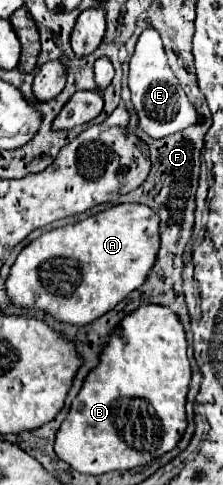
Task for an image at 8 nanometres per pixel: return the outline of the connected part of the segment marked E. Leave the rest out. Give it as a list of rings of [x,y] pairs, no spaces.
[[[153,27],[145,29],[139,35],[139,41],[135,45],[135,53],[129,61],[129,89],[131,89],[133,105],[139,115],[139,127],[155,139],[183,131],[183,129],[195,125],[199,119],[197,109],[191,105],[183,87],[179,85],[177,77],[173,75],[173,71],[167,63],[167,55],[165,55],[161,37]]]

